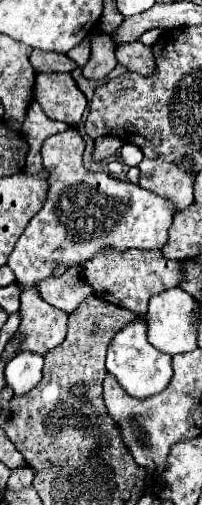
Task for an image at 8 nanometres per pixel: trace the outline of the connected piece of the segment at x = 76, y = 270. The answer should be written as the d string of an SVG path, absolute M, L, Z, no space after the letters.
M71 266L61 278L41 280L41 284L37 284L37 290L41 292L45 302L69 314L73 312L73 308L77 308L77 304L81 304L81 300L93 294L93 290L83 282L79 266Z

